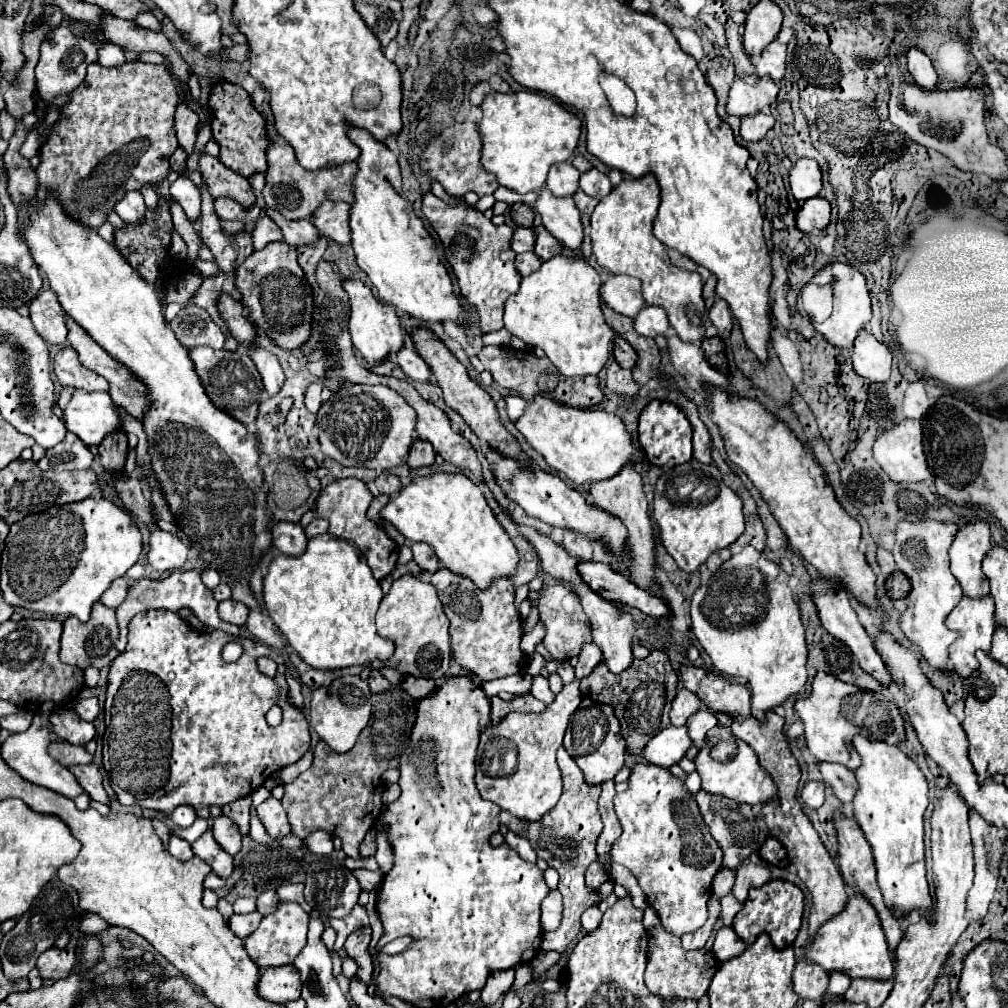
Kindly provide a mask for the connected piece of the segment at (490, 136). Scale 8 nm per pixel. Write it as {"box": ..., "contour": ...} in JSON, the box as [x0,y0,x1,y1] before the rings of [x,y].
{"box":[481,93,581,193],"contour":[[[491,93],[485,97],[481,111],[483,167],[497,175],[499,185],[517,193],[541,191],[551,165],[565,163],[579,143],[581,119],[559,107],[555,99],[539,93]]]}

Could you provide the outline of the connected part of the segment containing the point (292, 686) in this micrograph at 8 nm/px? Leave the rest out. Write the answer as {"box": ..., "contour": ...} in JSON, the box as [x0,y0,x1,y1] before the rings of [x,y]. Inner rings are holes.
{"box":[285,671,303,709],"contour":[[[289,671],[285,672],[286,681],[289,686],[288,698],[291,703],[297,705],[297,709],[303,709],[303,696],[301,693],[302,684],[297,681]]]}

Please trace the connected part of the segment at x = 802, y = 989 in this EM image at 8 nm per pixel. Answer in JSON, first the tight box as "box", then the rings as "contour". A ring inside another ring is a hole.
{"box":[793,961,829,999],"contour":[[[799,961],[793,971],[793,991],[801,999],[821,999],[823,993],[827,991],[829,983],[829,973],[823,971],[817,963],[807,963]]]}

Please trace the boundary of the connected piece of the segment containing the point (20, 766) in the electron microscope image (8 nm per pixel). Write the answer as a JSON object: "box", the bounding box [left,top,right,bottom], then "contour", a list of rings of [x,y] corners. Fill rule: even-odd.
{"box":[1,713,83,799],"contour":[[[39,713],[33,717],[33,723],[27,731],[21,731],[21,733],[11,733],[3,743],[1,743],[1,757],[3,761],[13,769],[17,771],[23,779],[35,783],[35,785],[41,785],[41,787],[47,787],[51,791],[57,791],[57,793],[63,793],[65,797],[73,799],[77,797],[79,793],[83,793],[81,785],[77,783],[77,779],[71,775],[69,769],[65,769],[63,765],[59,765],[53,757],[49,757],[47,753],[47,745],[49,745],[51,737],[49,737],[49,713]]]}

